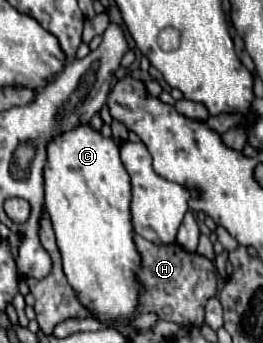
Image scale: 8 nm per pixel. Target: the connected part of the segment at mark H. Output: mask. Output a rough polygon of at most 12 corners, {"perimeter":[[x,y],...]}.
{"perimeter":[[136,236],[138,312],[202,326],[214,264]]}

